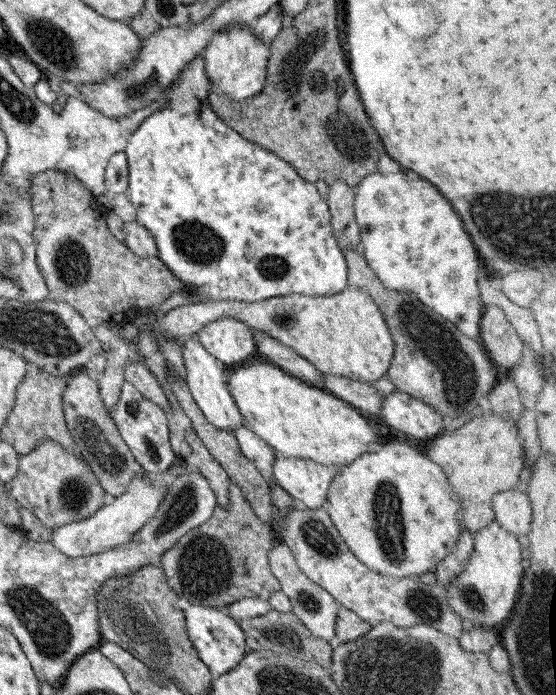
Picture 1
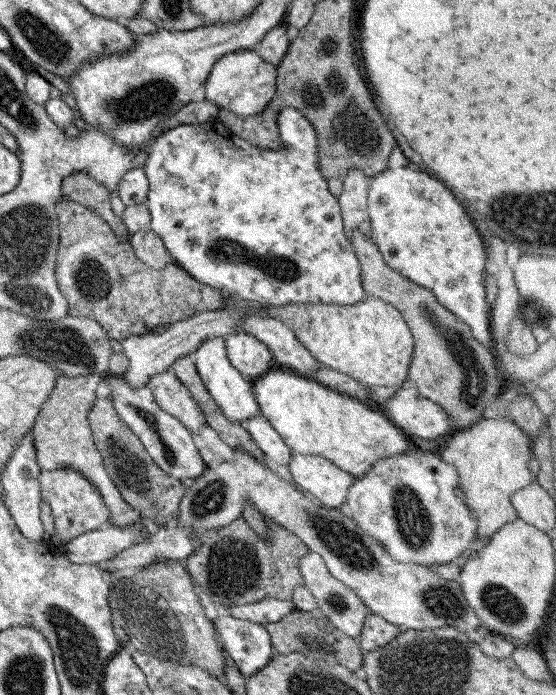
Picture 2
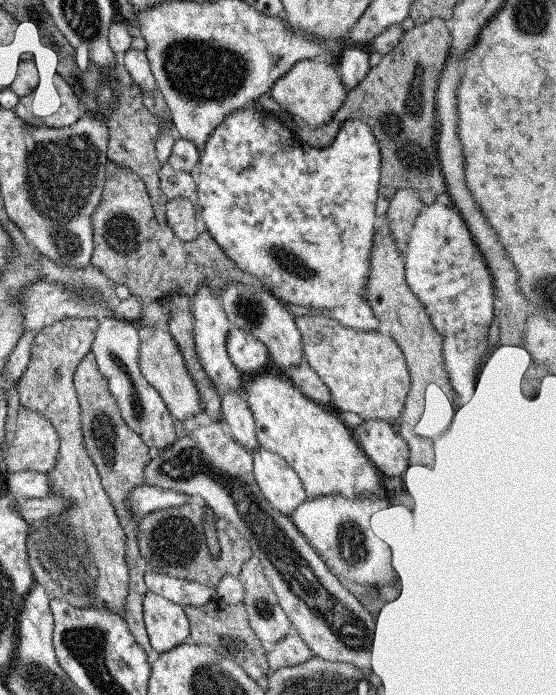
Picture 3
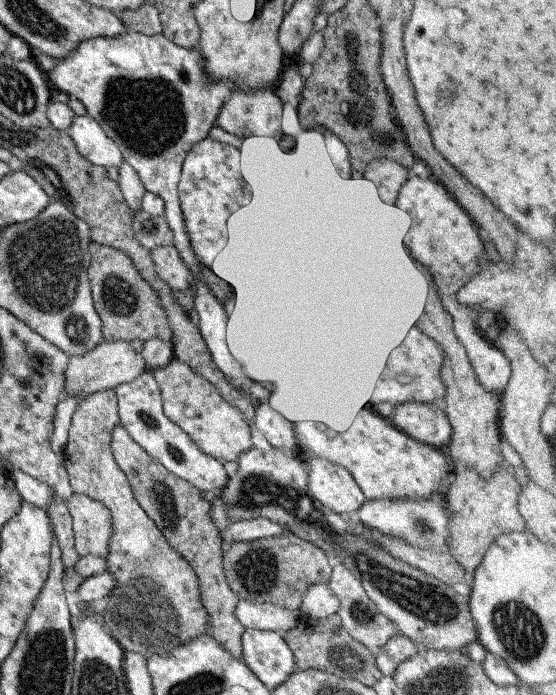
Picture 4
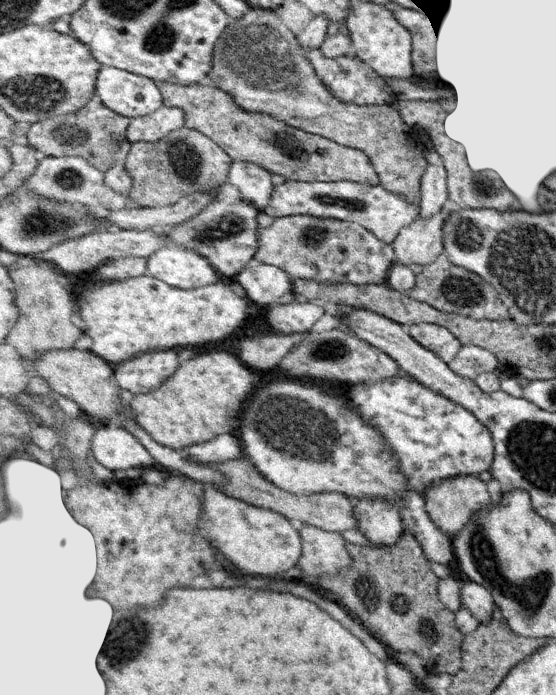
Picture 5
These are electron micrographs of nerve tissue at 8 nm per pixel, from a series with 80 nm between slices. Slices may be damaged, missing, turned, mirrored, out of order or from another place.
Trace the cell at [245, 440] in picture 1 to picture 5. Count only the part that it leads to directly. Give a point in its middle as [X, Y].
[265, 283]

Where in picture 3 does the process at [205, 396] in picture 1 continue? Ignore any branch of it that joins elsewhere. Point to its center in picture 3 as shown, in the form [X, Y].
[211, 328]

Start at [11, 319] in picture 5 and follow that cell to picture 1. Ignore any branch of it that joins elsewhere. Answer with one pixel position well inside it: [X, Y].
[486, 592]

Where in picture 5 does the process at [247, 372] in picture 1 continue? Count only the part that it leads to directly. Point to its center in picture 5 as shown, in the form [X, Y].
[123, 318]

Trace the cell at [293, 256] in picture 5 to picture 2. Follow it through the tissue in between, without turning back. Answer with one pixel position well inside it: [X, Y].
[170, 395]

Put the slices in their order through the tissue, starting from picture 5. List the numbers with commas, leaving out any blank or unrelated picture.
5, 4, 3, 2, 1

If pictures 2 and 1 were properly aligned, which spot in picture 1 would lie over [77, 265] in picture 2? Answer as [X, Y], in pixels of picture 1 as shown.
[60, 253]

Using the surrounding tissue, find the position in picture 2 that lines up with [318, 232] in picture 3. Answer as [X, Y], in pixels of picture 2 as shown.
[284, 225]

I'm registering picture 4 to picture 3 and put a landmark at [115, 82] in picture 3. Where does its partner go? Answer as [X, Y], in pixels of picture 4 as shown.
[69, 151]

